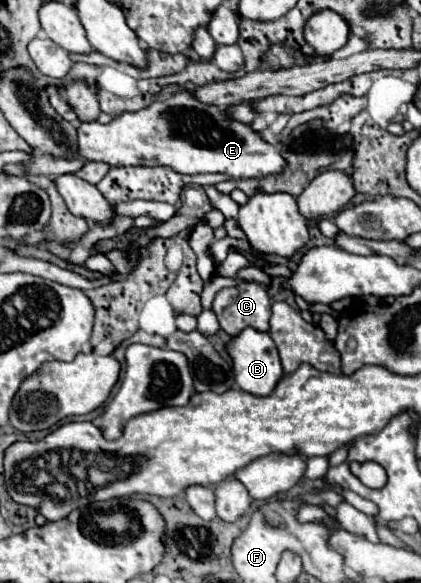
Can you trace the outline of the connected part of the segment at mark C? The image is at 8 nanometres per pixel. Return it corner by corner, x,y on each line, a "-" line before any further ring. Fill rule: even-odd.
241,281
235,287
221,289
213,299
213,313
225,333
237,335
245,327
269,329
271,301
267,291
253,281

